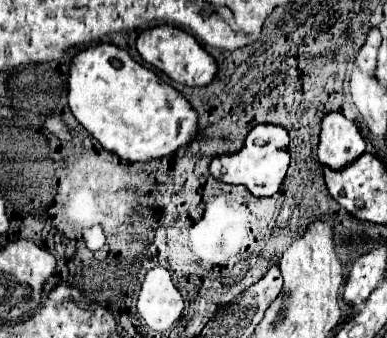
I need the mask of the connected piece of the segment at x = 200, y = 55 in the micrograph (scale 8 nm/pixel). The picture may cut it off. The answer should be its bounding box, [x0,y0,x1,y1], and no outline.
[137,25,217,87]

